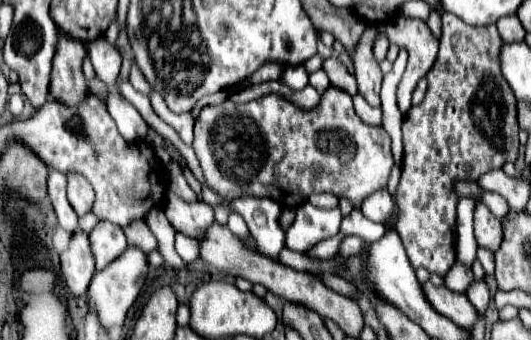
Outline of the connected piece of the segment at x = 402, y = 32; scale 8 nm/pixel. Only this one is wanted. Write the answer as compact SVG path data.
M419 18L391 20L387 22L385 28L387 28L389 42L397 46L405 46L408 52L406 70L397 90L399 110L405 114L411 108L411 94L417 82L429 72L429 68L437 58L439 40L433 36L433 32L429 32L425 20Z

